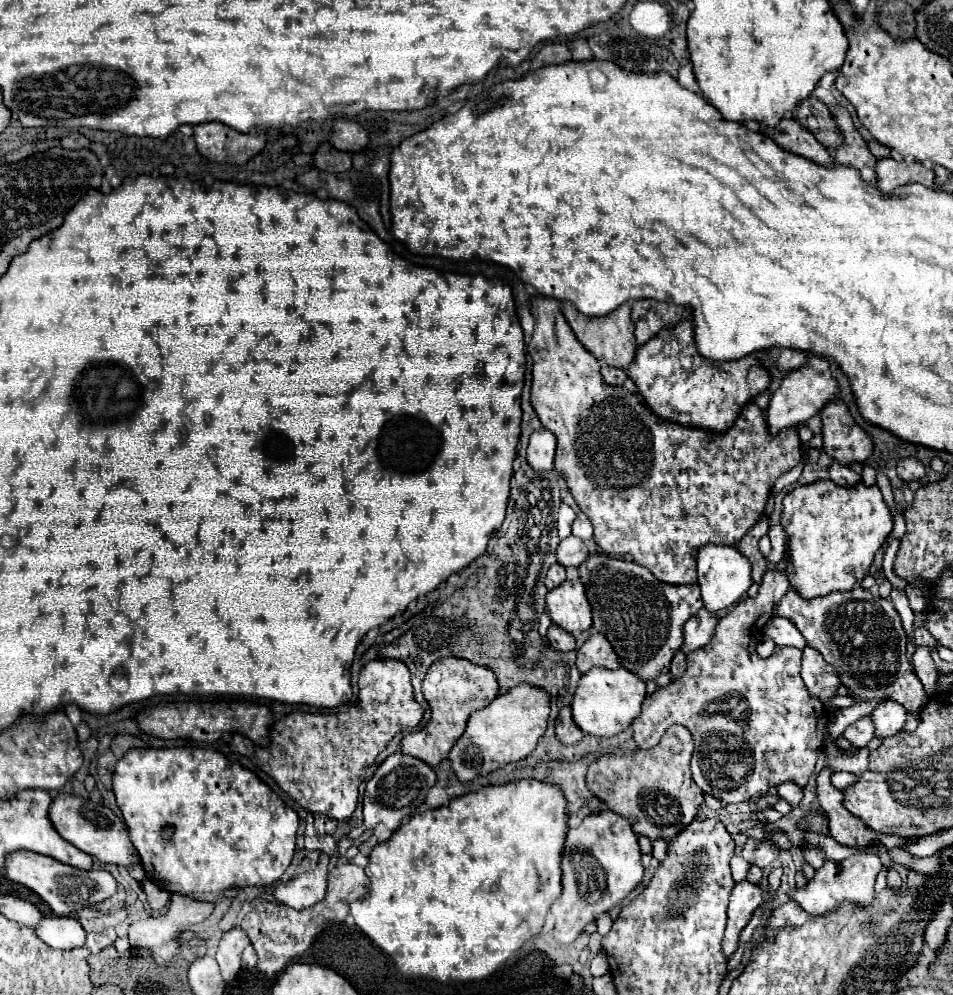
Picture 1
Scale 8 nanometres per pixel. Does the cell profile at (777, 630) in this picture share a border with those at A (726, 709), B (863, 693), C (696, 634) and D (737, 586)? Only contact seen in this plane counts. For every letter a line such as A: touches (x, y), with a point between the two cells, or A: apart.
A: touches (790, 646)
B: touches (793, 625)
C: apart
D: apart

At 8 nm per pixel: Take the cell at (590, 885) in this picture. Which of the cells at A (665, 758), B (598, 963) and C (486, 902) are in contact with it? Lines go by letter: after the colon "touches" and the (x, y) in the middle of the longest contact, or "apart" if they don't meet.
A: touches (623, 817)
B: apart
C: touches (560, 869)

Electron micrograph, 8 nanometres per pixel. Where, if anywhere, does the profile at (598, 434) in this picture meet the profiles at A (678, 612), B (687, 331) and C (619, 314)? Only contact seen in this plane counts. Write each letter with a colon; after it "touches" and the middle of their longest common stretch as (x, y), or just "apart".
A: touches (659, 579)
B: touches (686, 425)
C: touches (575, 335)

